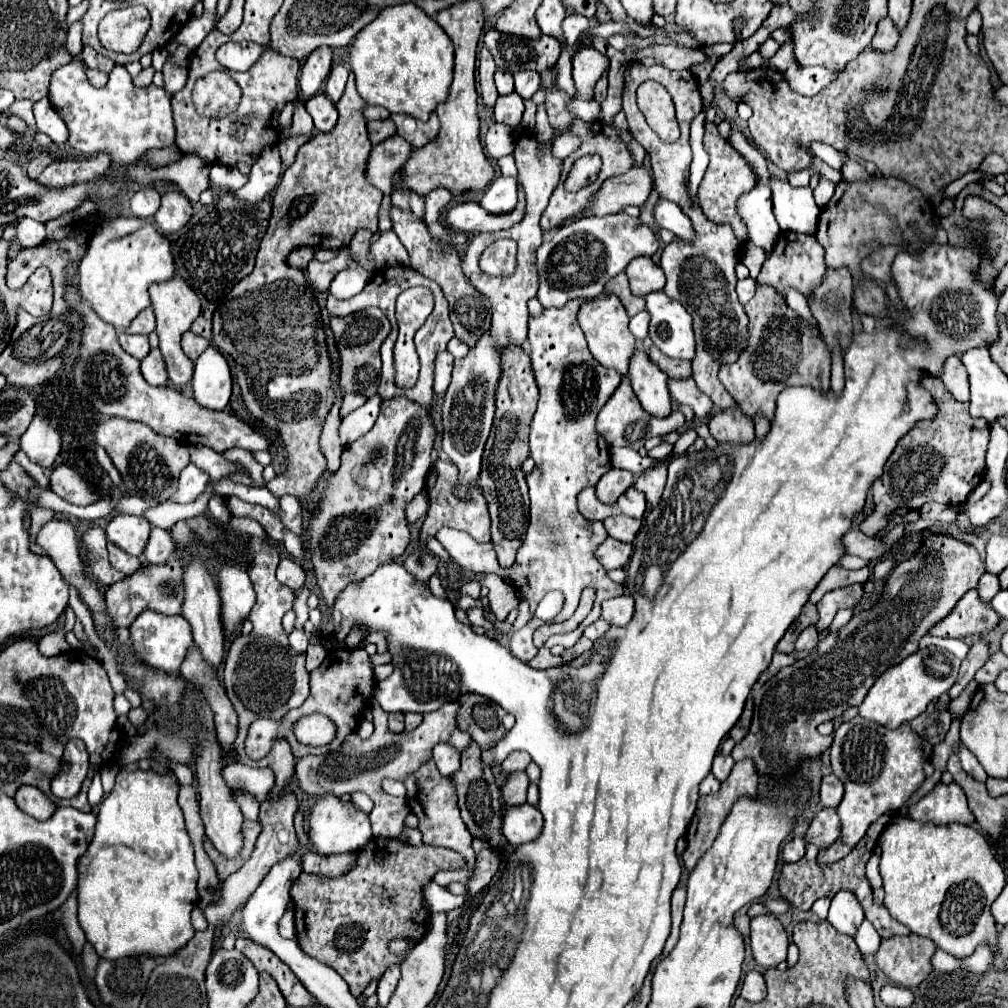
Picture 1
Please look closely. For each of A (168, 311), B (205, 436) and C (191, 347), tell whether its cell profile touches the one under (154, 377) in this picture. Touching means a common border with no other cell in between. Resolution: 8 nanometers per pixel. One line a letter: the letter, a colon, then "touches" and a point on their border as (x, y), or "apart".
A: touches (165, 364)
B: touches (146, 380)
C: apart

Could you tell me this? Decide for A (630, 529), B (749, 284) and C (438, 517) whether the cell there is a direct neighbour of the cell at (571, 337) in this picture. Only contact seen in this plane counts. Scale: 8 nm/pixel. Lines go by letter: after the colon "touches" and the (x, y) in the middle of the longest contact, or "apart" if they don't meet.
A: touches (605, 528)
B: apart
C: touches (462, 531)

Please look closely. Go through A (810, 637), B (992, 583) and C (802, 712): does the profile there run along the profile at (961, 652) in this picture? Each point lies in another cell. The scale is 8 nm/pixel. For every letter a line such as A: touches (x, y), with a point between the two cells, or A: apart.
A: apart
B: apart
C: touches (920, 639)

